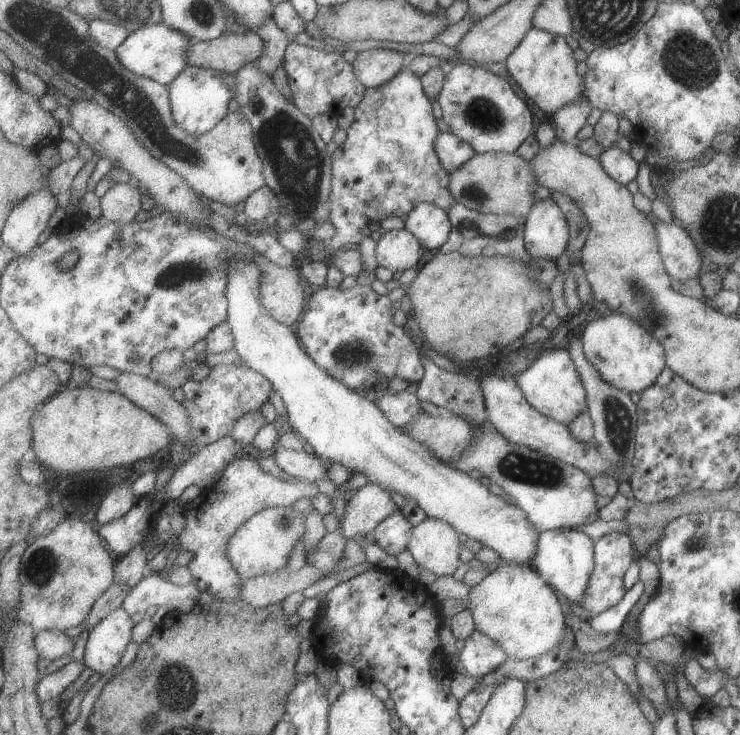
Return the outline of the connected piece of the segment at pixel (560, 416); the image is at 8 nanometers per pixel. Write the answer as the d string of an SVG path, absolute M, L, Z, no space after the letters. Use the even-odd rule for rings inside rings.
M554 348L554 350L542 352L524 372L515 375L515 380L522 388L528 402L536 407L536 410L560 424L570 424L580 414L589 412L586 390L582 386L576 366L566 350Z

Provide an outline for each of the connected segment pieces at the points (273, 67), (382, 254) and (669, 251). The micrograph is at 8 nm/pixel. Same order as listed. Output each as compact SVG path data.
M272 18L258 33L265 42L265 49L257 60L258 66L260 70L270 74L272 78L276 78L276 74L285 68L292 37L284 32L283 27L275 18Z
M406 226L385 234L379 241L378 258L381 266L391 269L395 274L416 268L422 262L425 251L420 238Z
M653 218L653 222L658 250L668 274L683 283L704 273L704 258L690 234L674 221L667 223Z

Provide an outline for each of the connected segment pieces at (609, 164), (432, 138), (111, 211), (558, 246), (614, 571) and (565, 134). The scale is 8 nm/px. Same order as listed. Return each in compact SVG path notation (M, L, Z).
M618 146L602 151L597 159L604 168L604 172L622 185L627 185L638 176L640 163Z
M406 67L388 84L369 88L367 97L355 108L356 122L348 130L338 128L332 140L340 146L332 156L335 177L331 222L336 228L332 254L348 244L361 245L373 232L380 231L385 218L407 218L424 203L437 204L447 211L459 203L451 188L451 174L436 148L442 131L422 75Z
M120 182L101 199L103 212L110 220L126 226L142 212L142 197L143 190L137 184Z
M552 197L537 200L525 218L525 242L534 258L557 260L566 250L569 224Z
M611 532L606 536L602 536L595 544L595 568L588 580L586 592L583 598L580 598L578 604L587 612L588 621L601 612L616 606L624 594L623 578L626 570L630 568L630 564L637 560L638 554L635 550L631 536L628 534L620 534L620 532Z
M580 96L576 102L562 106L556 114L553 114L553 125L557 139L568 144L576 144L576 136L586 126L592 108L593 106L588 102L587 96Z

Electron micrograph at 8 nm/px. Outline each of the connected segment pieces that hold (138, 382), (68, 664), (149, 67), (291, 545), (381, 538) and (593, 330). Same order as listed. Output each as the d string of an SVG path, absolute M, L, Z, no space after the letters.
M122 372L118 376L117 385L120 391L128 398L131 398L136 404L151 411L162 420L167 422L175 431L175 436L188 444L192 452L197 450L194 440L192 440L192 420L190 414L184 406L184 402L178 402L172 398L173 390L160 384L154 378L146 375Z
M70 658L65 663L56 666L52 672L47 672L47 676L40 680L39 695L42 702L54 700L64 694L67 688L70 688L86 672L88 667L85 659L73 660Z
M164 22L146 25L133 32L116 52L128 70L146 78L156 79L170 87L189 67L188 52L196 42L196 39L190 38L188 34L182 34L179 30L174 30Z
M276 506L256 514L232 538L231 558L244 579L279 573L286 570L296 544L308 534L308 512L294 510L294 506Z
M402 509L388 516L378 528L376 528L375 540L386 552L400 556L410 548L412 536L414 536L414 524L402 514Z
M610 312L588 322L583 331L582 342L584 356L596 368L600 378L628 394L642 394L656 382L660 371L666 368L664 347L656 338L652 338L646 328L640 326L640 322L626 314Z

